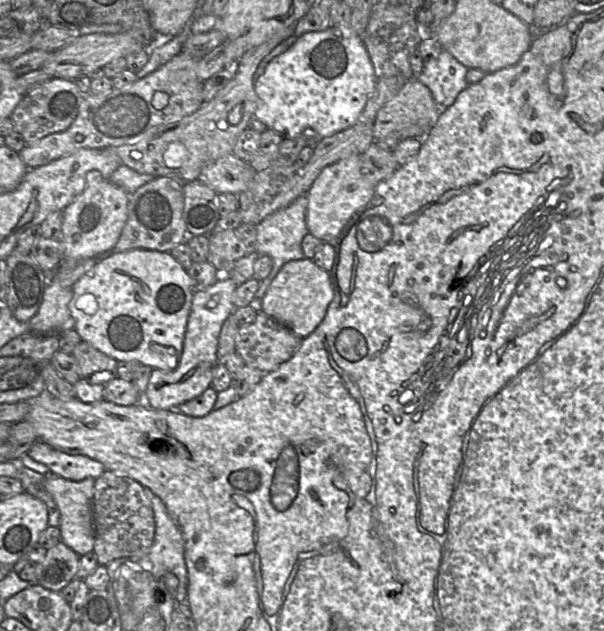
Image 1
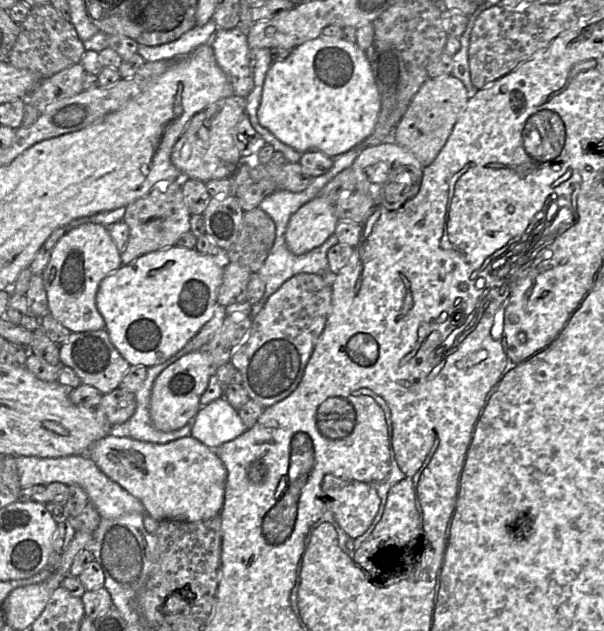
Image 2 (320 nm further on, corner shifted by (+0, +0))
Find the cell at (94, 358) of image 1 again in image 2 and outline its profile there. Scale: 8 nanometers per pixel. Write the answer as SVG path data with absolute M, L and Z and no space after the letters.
M105 329L71 332L59 347L59 357L60 363L70 367L82 384L95 387L103 395L119 387L131 366L112 344Z

